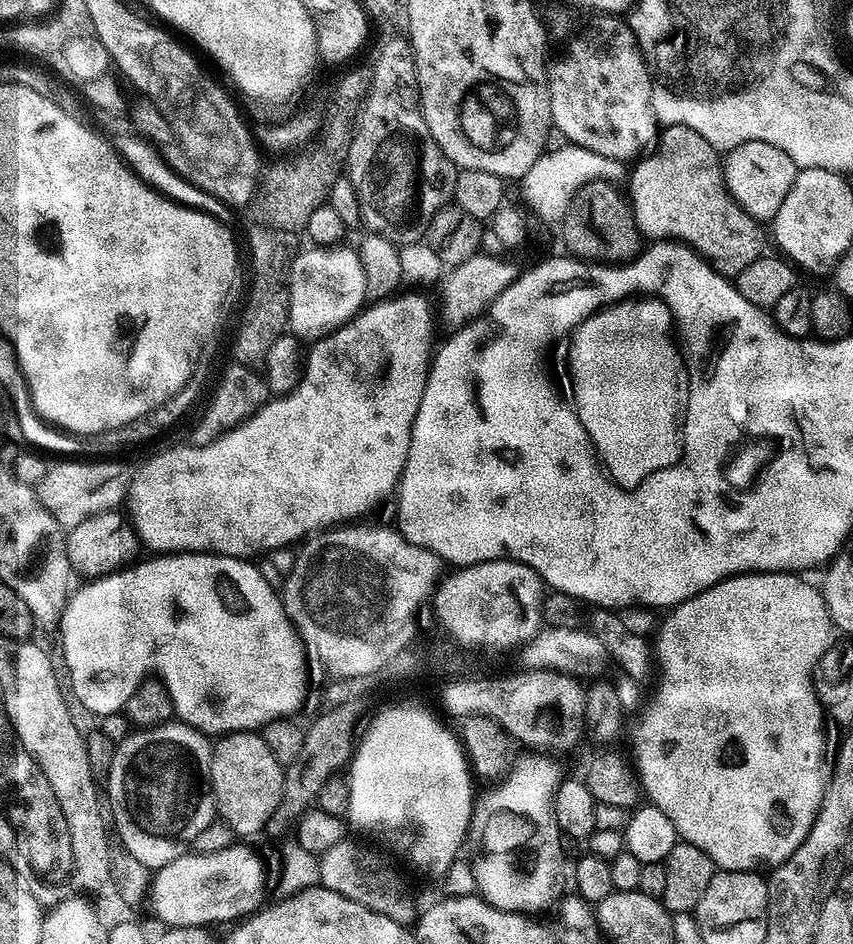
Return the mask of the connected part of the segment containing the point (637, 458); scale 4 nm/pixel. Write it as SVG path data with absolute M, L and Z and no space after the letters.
M625 298L609 304L581 322L567 344L568 372L572 375L570 400L592 439L592 447L608 479L618 488L635 490L655 472L678 463L682 455L682 425L684 413L688 411L690 382L684 353L674 339L672 311L663 300Z

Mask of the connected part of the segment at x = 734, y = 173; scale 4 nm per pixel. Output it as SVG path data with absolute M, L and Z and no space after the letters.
M750 142L733 148L723 157L724 181L736 201L745 208L754 219L770 222L778 214L778 206L790 194L790 186L798 171L796 164L778 146L766 142Z

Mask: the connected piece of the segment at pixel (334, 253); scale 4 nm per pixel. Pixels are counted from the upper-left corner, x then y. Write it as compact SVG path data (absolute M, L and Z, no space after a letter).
M333 242L327 246L308 246L299 253L288 273L288 290L290 310L288 311L288 328L291 335L299 336L301 341L315 342L328 336L335 328L347 324L357 312L365 307L368 287L366 274L360 261L360 253L355 247L347 248L347 243Z

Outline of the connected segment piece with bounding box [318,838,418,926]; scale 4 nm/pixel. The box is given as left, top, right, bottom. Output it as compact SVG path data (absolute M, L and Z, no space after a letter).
M351 839L338 842L338 846L330 846L318 858L320 862L320 884L330 889L334 894L342 894L342 898L350 898L350 902L358 902L394 922L408 926L417 919L418 907L412 901L404 880L388 868L384 860L379 860L372 852L351 844Z

